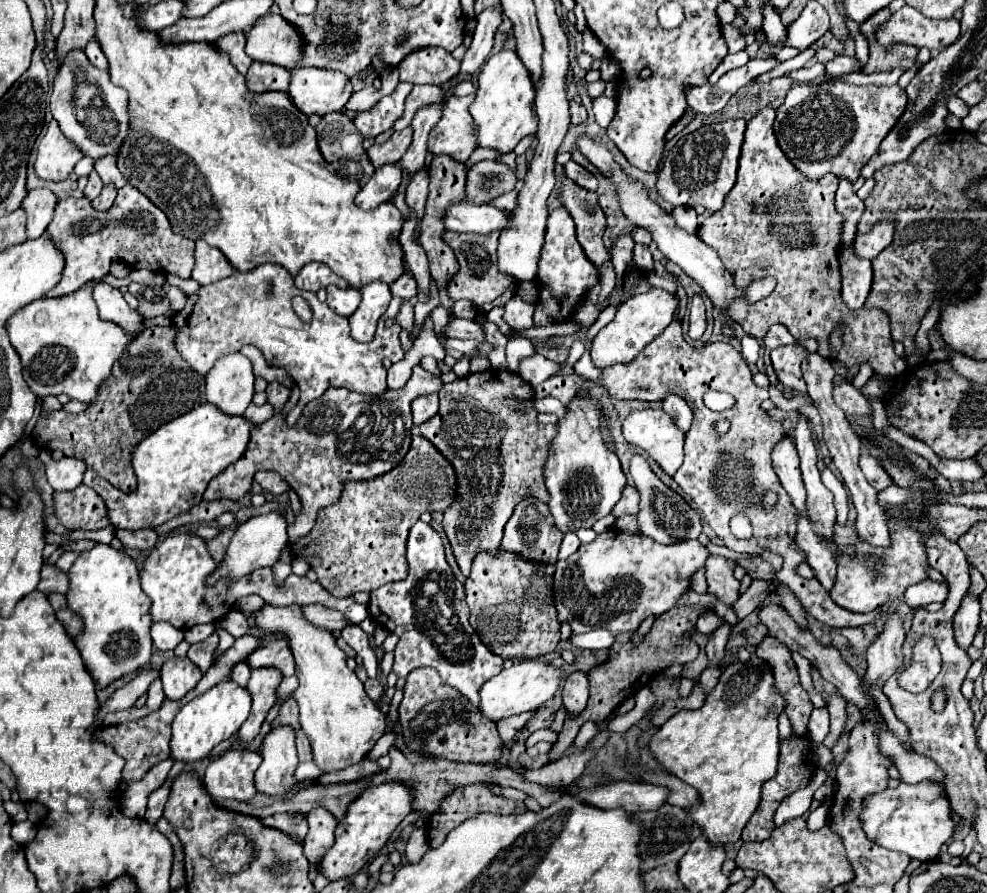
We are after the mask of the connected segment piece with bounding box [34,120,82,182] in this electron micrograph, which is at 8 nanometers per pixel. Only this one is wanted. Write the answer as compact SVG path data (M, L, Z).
M52 120L48 124L46 136L42 138L38 146L36 156L36 176L48 182L60 182L70 176L76 162L82 158L82 152L78 152L70 140L60 132L58 124Z

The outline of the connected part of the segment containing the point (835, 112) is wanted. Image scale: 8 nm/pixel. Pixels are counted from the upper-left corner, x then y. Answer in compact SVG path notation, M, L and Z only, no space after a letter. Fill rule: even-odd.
M842 80L794 86L776 110L774 132L782 152L810 180L832 172L856 182L862 166L906 110L906 90L894 86L854 86Z

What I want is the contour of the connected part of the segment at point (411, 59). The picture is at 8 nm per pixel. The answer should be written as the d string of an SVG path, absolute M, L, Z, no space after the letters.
M422 48L412 52L398 66L400 80L410 84L442 86L460 72L460 62L442 48Z

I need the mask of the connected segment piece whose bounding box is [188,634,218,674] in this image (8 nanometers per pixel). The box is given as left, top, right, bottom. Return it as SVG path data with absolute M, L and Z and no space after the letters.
M212 634L210 638L206 638L204 642L198 642L198 644L192 644L190 650L188 650L188 658L200 668L202 674L206 674L206 670L210 668L212 664L212 654L218 646L218 634Z

